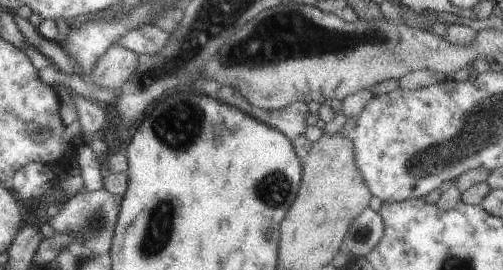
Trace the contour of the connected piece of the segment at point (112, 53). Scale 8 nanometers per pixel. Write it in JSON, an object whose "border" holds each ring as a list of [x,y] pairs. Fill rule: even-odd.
{"border":[[[117,44],[105,50],[97,64],[93,64],[89,81],[101,88],[122,88],[137,68],[139,55]]]}

